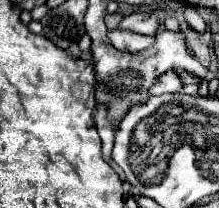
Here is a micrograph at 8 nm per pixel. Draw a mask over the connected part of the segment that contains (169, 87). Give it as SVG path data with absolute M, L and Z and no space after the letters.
M165 71L163 75L159 75L157 83L149 89L151 95L163 95L163 93L177 93L183 89L183 83L179 79L179 75L175 71Z

